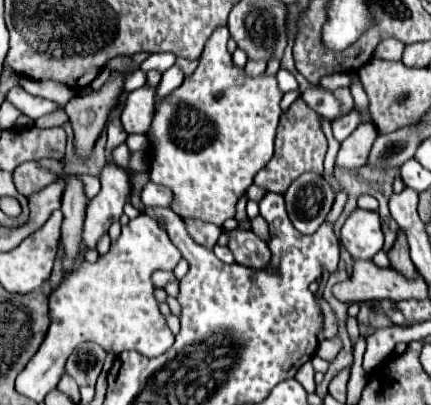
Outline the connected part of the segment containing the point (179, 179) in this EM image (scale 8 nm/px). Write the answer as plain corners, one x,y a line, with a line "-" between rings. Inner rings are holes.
228,27
216,29
212,33
212,37
206,41
198,69
186,77
184,83
168,97
160,99
152,117
152,125
146,133
152,147
152,159
148,157
150,181
172,191
170,209
182,219
200,219
214,225
222,225
226,219
234,217
238,199
252,185
254,175
272,159
274,133
282,113
282,91
278,87
276,75
260,73
258,77
250,77
242,67
236,67
232,53
226,47
228,39

